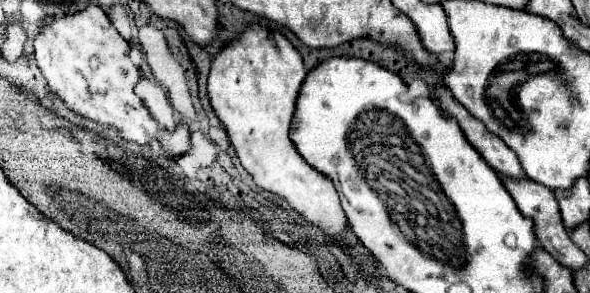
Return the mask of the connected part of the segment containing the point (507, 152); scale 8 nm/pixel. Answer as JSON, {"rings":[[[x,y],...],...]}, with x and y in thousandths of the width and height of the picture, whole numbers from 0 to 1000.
{"rings":[[[744,304],[744,358],[747,358],[747,372],[764,386],[778,413],[792,481],[798,495],[805,495],[805,509],[815,522],[815,536],[846,597],[863,604],[863,611],[890,611],[893,604],[886,590],[886,570],[880,563],[880,543],[876,543],[873,515],[866,515],[842,461],[825,447],[825,433],[812,406],[798,399],[798,386],[792,386],[792,372],[785,372],[785,358],[778,358],[768,338],[764,311]]]}

